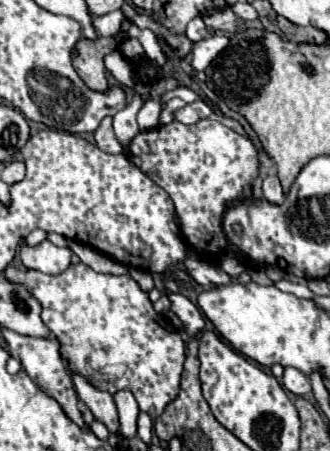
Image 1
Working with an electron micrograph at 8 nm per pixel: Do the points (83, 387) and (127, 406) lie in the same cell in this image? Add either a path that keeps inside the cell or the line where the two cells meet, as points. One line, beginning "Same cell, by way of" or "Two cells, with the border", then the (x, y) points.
Two cells, with the border (113, 395), (117, 406), (117, 411), (119, 414), (119, 436)

